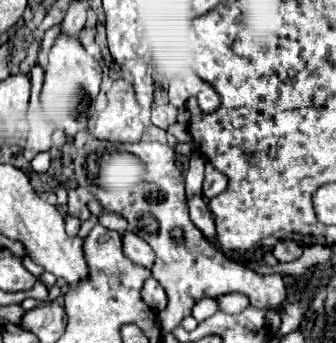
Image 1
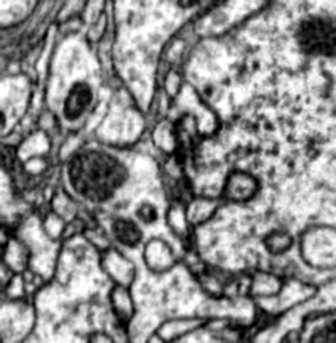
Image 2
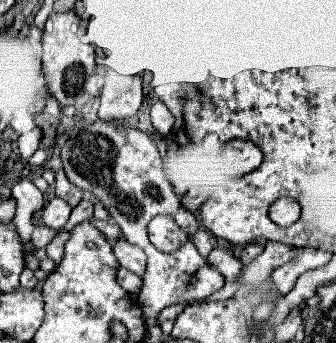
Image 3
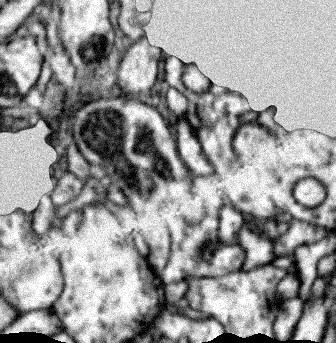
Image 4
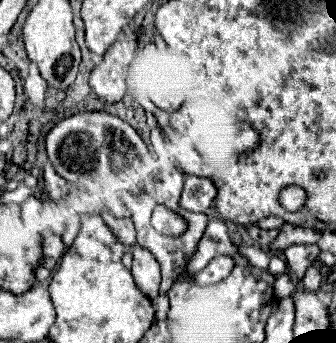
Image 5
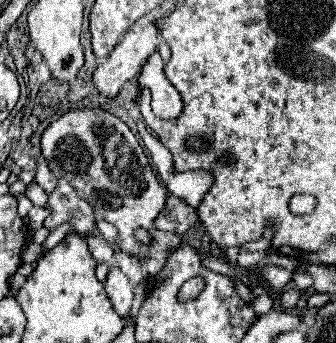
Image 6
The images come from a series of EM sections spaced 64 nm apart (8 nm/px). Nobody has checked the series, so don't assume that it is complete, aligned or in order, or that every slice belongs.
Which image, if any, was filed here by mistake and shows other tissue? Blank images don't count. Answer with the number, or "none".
none

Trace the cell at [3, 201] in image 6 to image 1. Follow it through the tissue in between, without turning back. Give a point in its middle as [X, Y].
[3, 269]

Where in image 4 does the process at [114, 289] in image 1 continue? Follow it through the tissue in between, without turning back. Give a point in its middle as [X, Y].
[110, 296]

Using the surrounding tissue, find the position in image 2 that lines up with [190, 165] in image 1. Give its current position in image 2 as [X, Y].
[178, 184]

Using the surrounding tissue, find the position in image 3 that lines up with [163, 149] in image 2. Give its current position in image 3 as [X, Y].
[161, 127]

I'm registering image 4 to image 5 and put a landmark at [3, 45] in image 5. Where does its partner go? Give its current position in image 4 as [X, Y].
[37, 17]

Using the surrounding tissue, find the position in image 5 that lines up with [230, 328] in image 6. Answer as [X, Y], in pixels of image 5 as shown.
[261, 305]

